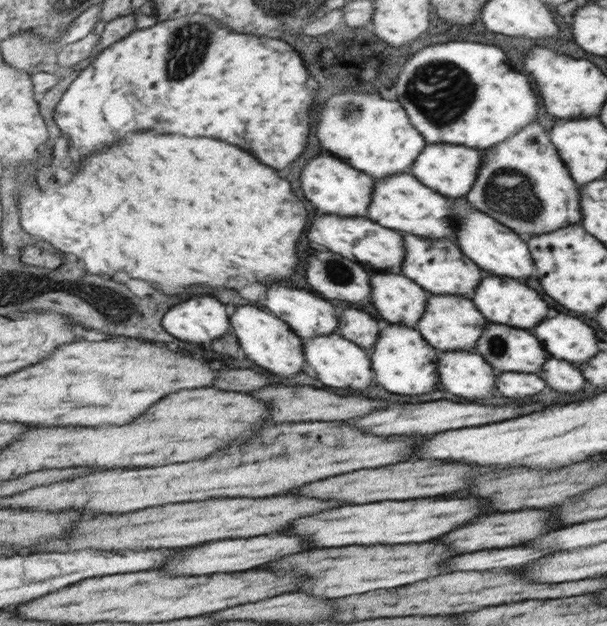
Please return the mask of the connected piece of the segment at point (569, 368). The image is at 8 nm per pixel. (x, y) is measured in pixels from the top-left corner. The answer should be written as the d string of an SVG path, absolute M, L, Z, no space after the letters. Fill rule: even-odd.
M550 358L540 374L540 378L546 378L546 382L550 382L550 388L562 392L562 394L578 394L584 386L584 378L580 374L578 368L574 368L572 364L564 362L564 360L556 360Z

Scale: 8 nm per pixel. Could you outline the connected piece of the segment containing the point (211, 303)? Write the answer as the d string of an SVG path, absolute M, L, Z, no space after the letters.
M206 294L200 298L196 296L170 310L164 318L164 326L180 340L208 344L224 338L230 332L232 322L226 304Z

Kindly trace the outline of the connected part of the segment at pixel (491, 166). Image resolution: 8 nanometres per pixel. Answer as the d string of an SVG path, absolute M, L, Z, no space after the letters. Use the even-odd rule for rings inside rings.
M540 124L522 130L518 138L510 137L510 142L502 142L494 150L486 150L482 158L476 184L465 196L476 210L490 214L494 220L510 226L510 230L518 230L518 234L527 237L554 232L583 220L580 186Z

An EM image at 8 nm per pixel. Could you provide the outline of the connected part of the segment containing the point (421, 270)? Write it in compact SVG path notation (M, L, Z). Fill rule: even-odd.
M402 233L405 239L406 257L403 262L402 274L417 282L429 294L461 294L466 298L475 296L476 290L484 277L484 271L472 262L455 240L440 238L416 238L413 234Z

